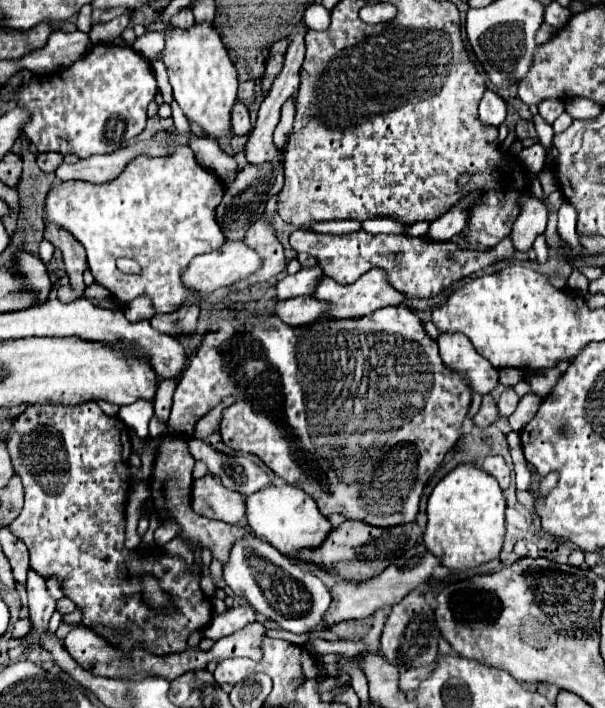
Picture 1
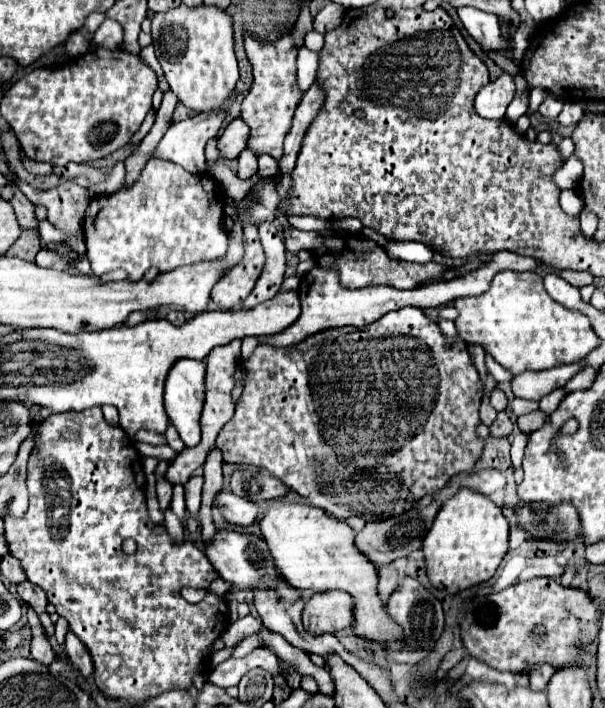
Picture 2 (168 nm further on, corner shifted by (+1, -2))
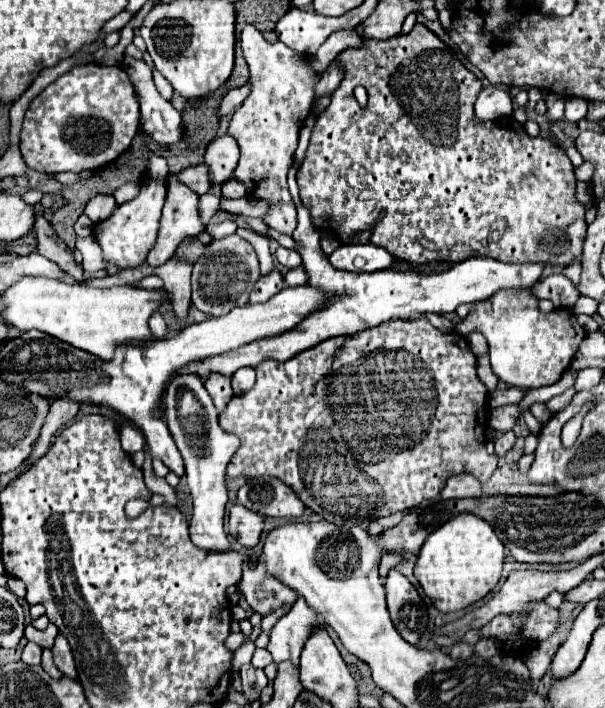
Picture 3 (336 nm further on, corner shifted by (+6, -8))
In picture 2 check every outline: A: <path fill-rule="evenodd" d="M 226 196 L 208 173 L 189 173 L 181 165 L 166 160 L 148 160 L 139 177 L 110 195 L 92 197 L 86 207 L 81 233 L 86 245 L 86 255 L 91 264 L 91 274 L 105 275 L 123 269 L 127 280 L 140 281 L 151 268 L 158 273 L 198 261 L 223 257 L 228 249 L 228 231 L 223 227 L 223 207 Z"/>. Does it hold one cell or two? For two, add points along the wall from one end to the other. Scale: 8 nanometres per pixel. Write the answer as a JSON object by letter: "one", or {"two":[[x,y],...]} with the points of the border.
{"A":"one"}

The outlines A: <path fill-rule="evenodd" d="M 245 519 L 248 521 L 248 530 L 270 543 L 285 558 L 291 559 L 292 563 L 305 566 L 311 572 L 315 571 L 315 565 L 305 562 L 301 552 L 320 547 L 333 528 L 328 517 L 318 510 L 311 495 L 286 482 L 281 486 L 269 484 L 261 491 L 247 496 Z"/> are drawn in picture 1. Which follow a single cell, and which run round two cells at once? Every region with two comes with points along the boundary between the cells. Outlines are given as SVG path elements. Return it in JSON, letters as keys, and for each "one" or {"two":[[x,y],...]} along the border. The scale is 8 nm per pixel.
{"A":"one"}

